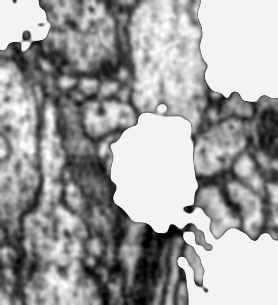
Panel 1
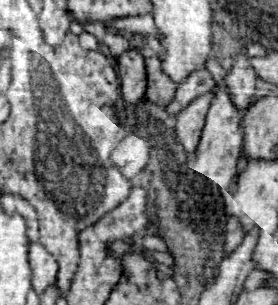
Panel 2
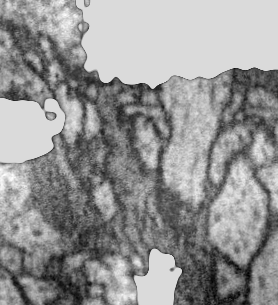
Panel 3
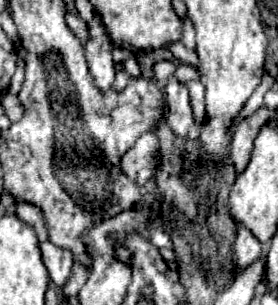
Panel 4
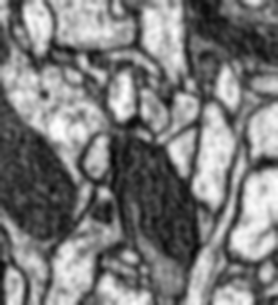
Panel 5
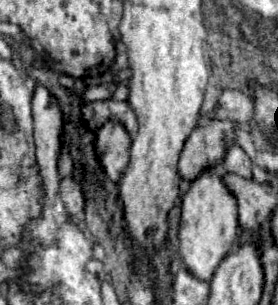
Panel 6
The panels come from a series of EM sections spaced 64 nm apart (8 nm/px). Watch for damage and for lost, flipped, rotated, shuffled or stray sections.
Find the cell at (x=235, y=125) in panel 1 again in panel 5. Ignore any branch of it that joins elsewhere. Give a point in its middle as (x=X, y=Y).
(x=180, y=151)

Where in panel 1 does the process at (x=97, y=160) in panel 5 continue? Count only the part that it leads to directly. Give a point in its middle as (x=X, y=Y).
(x=76, y=201)

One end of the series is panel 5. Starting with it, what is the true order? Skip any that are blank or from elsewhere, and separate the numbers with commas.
5, 2, 4, 3, 6, 1

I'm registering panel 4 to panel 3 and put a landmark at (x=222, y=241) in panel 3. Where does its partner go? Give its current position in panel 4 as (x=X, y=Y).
(x=242, y=220)

